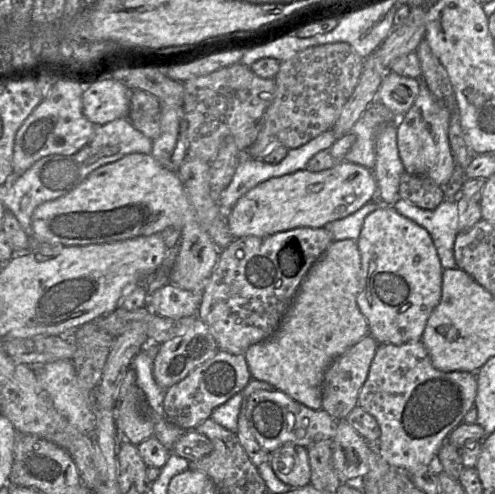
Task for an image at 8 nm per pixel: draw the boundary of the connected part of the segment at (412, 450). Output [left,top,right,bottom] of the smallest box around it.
[358,341,478,474]

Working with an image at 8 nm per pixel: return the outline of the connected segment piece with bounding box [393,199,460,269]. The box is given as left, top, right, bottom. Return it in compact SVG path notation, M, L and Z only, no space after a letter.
M400 199L393 207L428 231L443 269L457 267L454 256L455 239L460 232L457 201L444 200L437 208L427 210Z

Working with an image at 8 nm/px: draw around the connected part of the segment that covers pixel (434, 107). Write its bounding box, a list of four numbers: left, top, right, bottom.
[398,84,455,185]

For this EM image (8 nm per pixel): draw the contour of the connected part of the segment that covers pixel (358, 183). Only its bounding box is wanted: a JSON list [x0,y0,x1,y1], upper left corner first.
[226,161,377,239]

